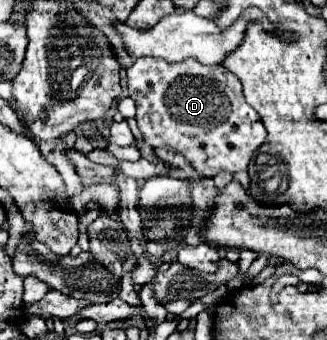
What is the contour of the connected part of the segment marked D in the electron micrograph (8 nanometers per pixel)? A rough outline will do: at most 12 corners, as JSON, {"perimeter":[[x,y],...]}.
{"perimeter":[[137,59],[145,143],[203,173],[247,169],[267,131],[239,79]]}

